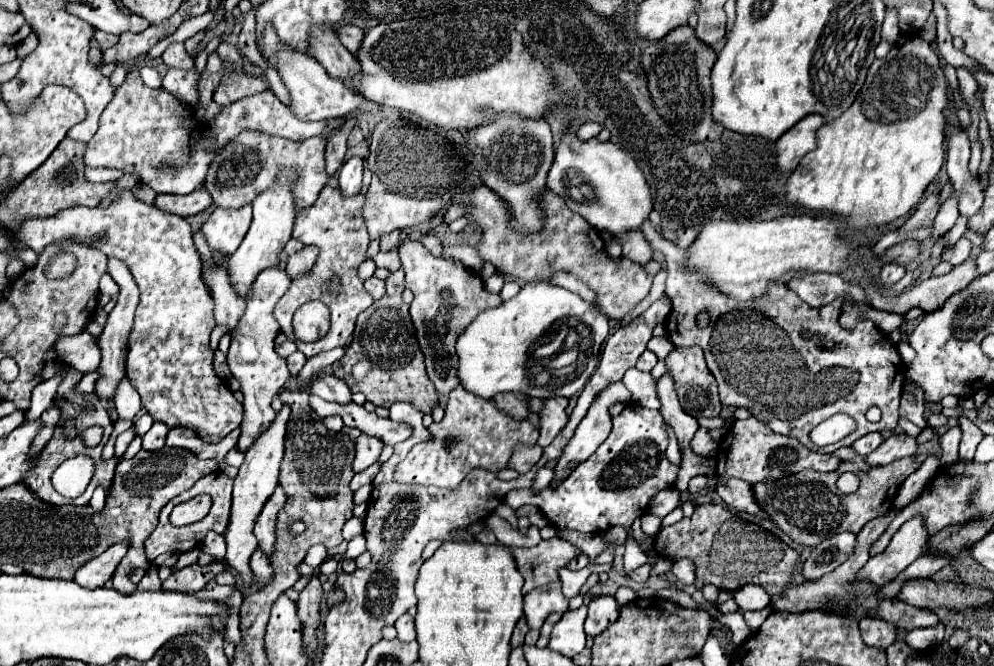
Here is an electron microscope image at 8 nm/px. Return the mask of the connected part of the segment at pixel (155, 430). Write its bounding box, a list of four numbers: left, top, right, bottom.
[143,423,169,451]

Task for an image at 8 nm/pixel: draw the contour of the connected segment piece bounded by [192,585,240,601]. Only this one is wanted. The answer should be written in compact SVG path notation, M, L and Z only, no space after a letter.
M217 585L214 589L205 590L202 589L201 591L192 592L193 595L197 595L200 599L211 599L216 601L223 601L227 597L229 597L234 590L240 590L239 587L229 587L227 585Z

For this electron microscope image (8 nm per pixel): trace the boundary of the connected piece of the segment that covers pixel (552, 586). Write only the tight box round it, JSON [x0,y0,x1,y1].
[525,581,567,629]

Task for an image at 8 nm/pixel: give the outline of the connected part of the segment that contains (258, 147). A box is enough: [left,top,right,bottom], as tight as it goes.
[205,129,331,209]

